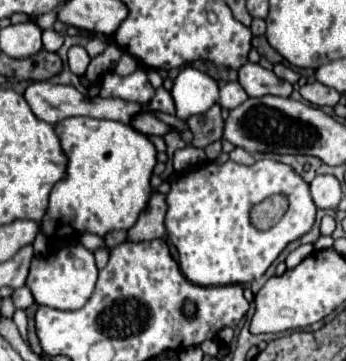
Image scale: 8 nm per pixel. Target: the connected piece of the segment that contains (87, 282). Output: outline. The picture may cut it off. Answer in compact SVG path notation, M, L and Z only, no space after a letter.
M74 244L56 252L50 258L34 258L26 286L30 288L38 304L58 308L58 310L78 310L90 298L96 284L96 276L98 270L94 264L94 254L86 250L82 244Z

